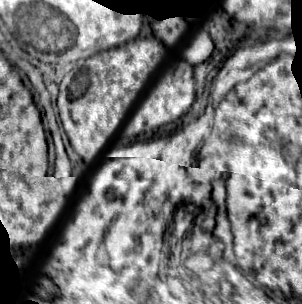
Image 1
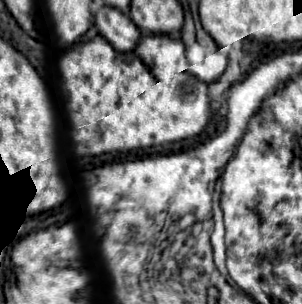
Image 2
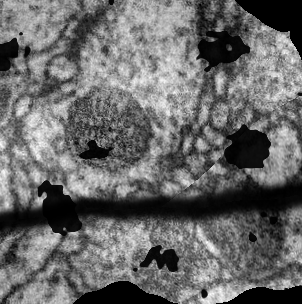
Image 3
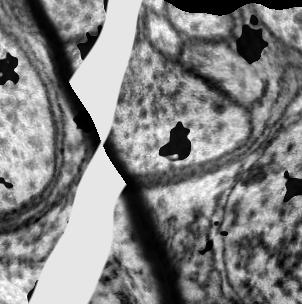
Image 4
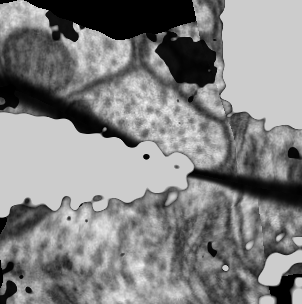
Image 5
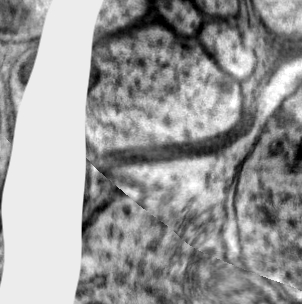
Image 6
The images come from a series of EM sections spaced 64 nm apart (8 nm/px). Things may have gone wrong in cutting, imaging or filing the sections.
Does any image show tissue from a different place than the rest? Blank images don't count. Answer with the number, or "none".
3

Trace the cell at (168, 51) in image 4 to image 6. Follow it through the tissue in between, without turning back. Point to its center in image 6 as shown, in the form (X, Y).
(178, 12)

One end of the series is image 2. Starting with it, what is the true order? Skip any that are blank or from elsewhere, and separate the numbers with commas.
2, 6, 1, 5, 4

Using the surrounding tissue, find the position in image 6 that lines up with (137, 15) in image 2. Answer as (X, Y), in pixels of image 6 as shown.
(198, 1)

